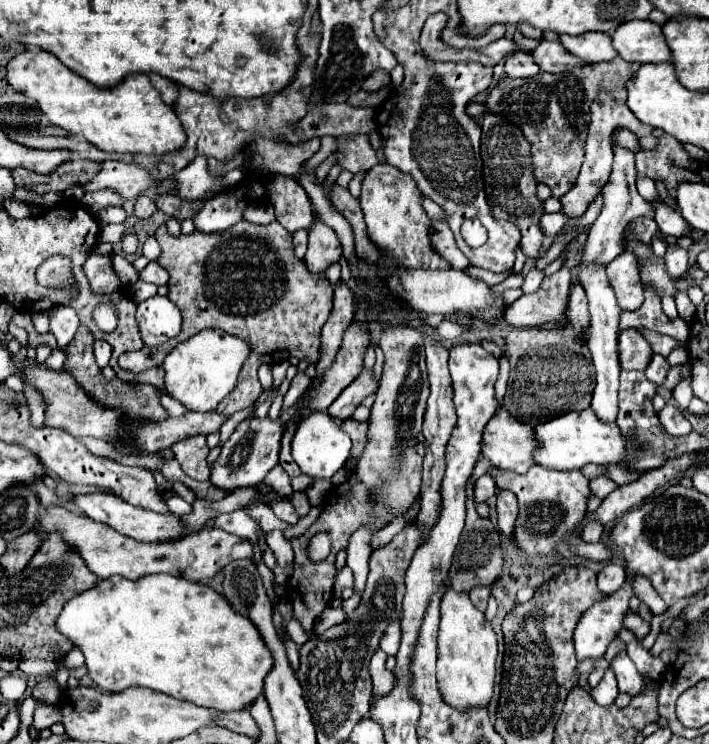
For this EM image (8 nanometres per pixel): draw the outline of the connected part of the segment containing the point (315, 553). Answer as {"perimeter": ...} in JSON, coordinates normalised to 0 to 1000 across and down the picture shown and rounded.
{"perimeter":[[[461,716],[444,719],[444,722],[439,724],[439,730],[436,730],[436,749],[439,749],[441,754],[456,754],[456,751],[464,746],[464,733],[467,733],[467,727],[464,727]]]}

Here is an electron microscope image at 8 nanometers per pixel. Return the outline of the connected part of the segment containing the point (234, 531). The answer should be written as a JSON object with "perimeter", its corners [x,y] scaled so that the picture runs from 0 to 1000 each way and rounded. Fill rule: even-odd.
{"perimeter":[[[343,684],[340,687],[309,692],[303,698],[303,708],[306,711],[315,711],[315,714],[320,714],[326,719],[334,719],[334,722],[340,722],[346,727],[351,727],[357,733],[357,749],[354,749],[354,754],[360,759],[368,754],[368,738],[365,738],[365,716],[368,716],[368,708]]]}

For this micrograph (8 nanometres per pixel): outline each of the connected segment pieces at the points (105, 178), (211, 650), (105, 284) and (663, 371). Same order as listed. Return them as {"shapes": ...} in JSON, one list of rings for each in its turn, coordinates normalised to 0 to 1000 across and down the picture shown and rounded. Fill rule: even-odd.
{"shapes":[[[[148,216],[140,233],[123,249],[117,249],[117,257],[128,259],[128,257],[142,257],[142,254],[157,254],[176,267],[190,267],[210,251],[213,251],[213,238],[202,224],[165,219],[165,216]]],[[[207,773],[199,781],[182,781],[176,776],[145,778],[131,792],[109,800],[92,810],[92,816],[80,832],[80,845],[86,845],[86,851],[94,853],[103,862],[103,867],[109,867],[117,875],[120,894],[126,899],[128,913],[134,915],[137,923],[142,923],[145,929],[154,929],[154,931],[165,931],[179,923],[207,923],[207,926],[241,934],[255,942],[269,942],[281,950],[306,953],[306,956],[340,956],[340,953],[351,953],[354,945],[371,931],[371,913],[385,897],[385,880],[382,880],[379,870],[374,867],[365,845],[357,840],[357,835],[351,835],[348,829],[343,829],[331,819],[326,819],[326,810],[315,800],[309,800],[303,792],[298,792],[286,784],[264,781],[258,776],[244,776],[244,773]]],[[[128,340],[126,348],[120,351],[120,370],[128,380],[128,388],[142,394],[142,391],[162,391],[168,388],[171,378],[168,370],[159,362],[159,351],[154,343],[140,343],[140,340]]],[[[921,477],[921,483],[918,483],[910,504],[913,504],[913,509],[915,509],[918,515],[935,517],[935,512],[938,512],[938,507],[941,507],[941,499],[944,499],[941,483],[932,480],[932,477]]]]}

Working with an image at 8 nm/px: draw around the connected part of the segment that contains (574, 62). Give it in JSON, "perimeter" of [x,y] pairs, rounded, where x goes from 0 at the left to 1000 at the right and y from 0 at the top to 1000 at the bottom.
{"perimeter":[[[766,52],[760,63],[752,69],[752,79],[763,90],[763,95],[774,98],[794,98],[800,93],[828,87],[828,82],[819,82],[805,71],[800,71],[788,55],[772,55],[772,52]]]}

